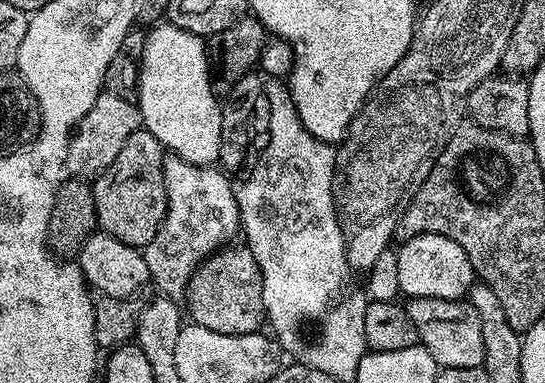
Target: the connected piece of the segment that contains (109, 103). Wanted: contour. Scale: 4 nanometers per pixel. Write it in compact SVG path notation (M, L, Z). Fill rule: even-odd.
M108 92L98 94L95 104L91 104L87 116L83 116L83 120L73 132L73 137L69 139L66 171L78 179L96 179L98 174L103 173L113 163L115 156L123 152L127 136L142 129L142 126L141 112L137 108L136 101Z

